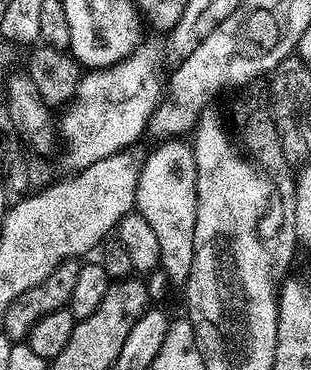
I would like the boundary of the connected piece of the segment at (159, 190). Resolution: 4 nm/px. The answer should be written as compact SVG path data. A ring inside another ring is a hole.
M178 138L167 139L167 144L162 144L146 161L141 161L138 169L138 185L134 194L134 207L137 215L144 218L144 222L148 222L148 226L152 226L152 231L156 233L156 239L160 241L160 268L166 273L167 281L178 283L178 286L185 285L188 274L192 270L192 254L194 253L194 235L196 234L196 162L194 161L194 149L189 143L183 142Z

